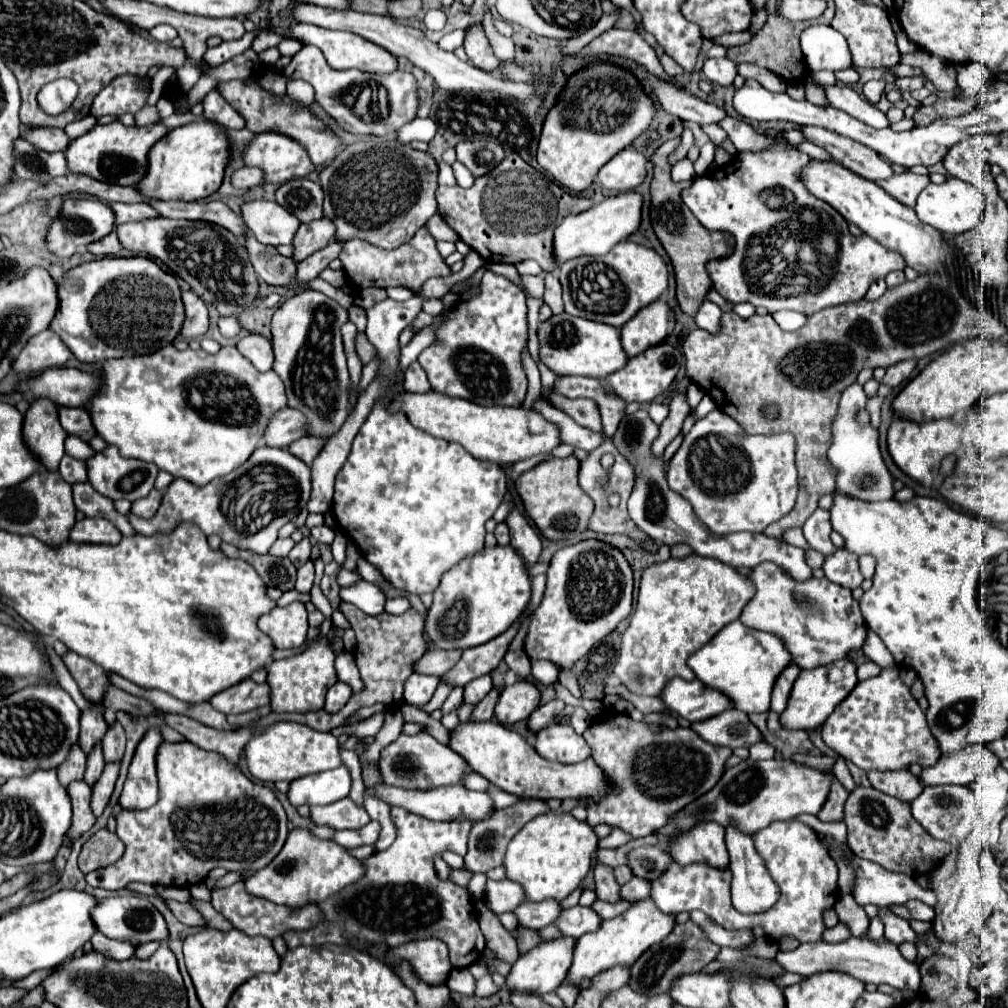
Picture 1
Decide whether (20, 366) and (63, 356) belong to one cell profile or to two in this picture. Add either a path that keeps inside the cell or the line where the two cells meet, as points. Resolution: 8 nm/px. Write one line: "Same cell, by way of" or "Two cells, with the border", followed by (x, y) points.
Same cell, by way of (41, 362)

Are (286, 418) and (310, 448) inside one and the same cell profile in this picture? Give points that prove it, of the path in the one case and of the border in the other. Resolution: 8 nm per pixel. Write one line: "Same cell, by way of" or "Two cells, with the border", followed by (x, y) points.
Two cells, with the border (287, 449), (291, 443), (294, 443), (295, 441), (297, 441), (297, 439), (300, 439), (301, 437), (305, 436)

